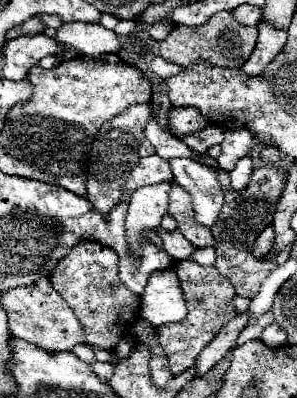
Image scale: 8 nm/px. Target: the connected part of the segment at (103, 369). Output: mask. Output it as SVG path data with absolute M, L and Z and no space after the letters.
M99 361L91 363L91 367L93 367L93 371L95 371L103 381L107 381L107 379L113 375L113 369L115 369L113 363L99 363Z

